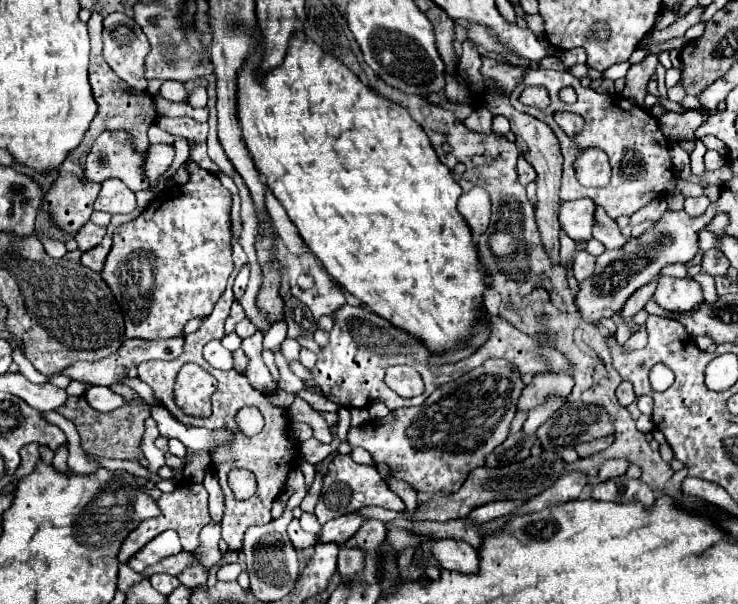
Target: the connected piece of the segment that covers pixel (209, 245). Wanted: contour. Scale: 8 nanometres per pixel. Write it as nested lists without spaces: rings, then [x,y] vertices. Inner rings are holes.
[[[187,160],[185,166],[189,172],[187,184],[158,194],[139,218],[119,226],[113,234],[113,246],[101,270],[101,278],[117,296],[125,316],[127,338],[157,340],[179,336],[187,320],[211,314],[211,308],[217,304],[227,286],[227,278],[233,272],[231,192],[223,188],[215,174],[193,160]]]

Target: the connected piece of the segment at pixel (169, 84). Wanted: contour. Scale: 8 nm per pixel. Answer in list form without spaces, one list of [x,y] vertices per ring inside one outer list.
[[[163,80],[159,94],[171,102],[183,102],[187,98],[185,86],[181,82],[175,82],[175,80]]]

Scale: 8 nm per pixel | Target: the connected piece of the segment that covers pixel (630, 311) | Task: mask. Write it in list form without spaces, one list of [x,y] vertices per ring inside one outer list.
[[[653,278],[649,284],[645,284],[643,288],[639,288],[637,292],[633,292],[633,294],[627,298],[627,302],[625,302],[623,310],[621,310],[621,316],[623,316],[625,324],[629,322],[629,318],[631,318],[635,312],[643,310],[643,306],[647,304],[647,300],[653,296],[653,292],[655,292],[655,288],[657,288],[657,282],[659,282],[659,278]]]

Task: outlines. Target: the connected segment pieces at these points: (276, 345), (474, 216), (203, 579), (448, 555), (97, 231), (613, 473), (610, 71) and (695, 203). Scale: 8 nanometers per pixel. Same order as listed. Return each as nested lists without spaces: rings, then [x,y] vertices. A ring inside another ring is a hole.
[[[279,321],[271,325],[269,330],[264,334],[263,348],[269,350],[280,349],[282,341],[287,336],[286,321]]]
[[[477,186],[471,188],[467,194],[461,194],[457,210],[467,220],[467,226],[471,228],[471,234],[473,234],[473,244],[477,244],[479,236],[489,226],[491,202],[487,192],[483,192],[483,188],[477,188]]]
[[[195,564],[195,566],[185,568],[185,570],[181,572],[179,580],[181,580],[181,584],[185,584],[185,586],[189,586],[189,588],[197,588],[197,586],[207,584],[207,580],[209,580],[209,572],[207,572],[203,566]]]
[[[447,538],[437,540],[431,552],[445,570],[457,570],[461,574],[479,572],[479,554],[467,542],[457,542]]]
[[[87,222],[83,224],[83,228],[75,234],[75,240],[79,244],[79,250],[91,250],[93,246],[97,246],[105,236],[105,228],[103,226],[97,226],[93,222]]]
[[[609,460],[609,464],[605,464],[605,466],[599,470],[597,482],[609,482],[609,480],[615,480],[615,478],[623,476],[625,470],[627,470],[627,462],[625,462],[625,460]]]
[[[623,62],[623,64],[617,64],[617,66],[611,66],[611,68],[607,68],[605,72],[603,72],[603,80],[617,80],[617,78],[623,78],[625,74],[627,74],[627,70],[629,70],[629,62]]]
[[[707,196],[687,198],[687,200],[685,200],[685,212],[687,212],[689,216],[701,216],[701,214],[707,210],[709,204],[711,204],[711,202],[709,202]]]

